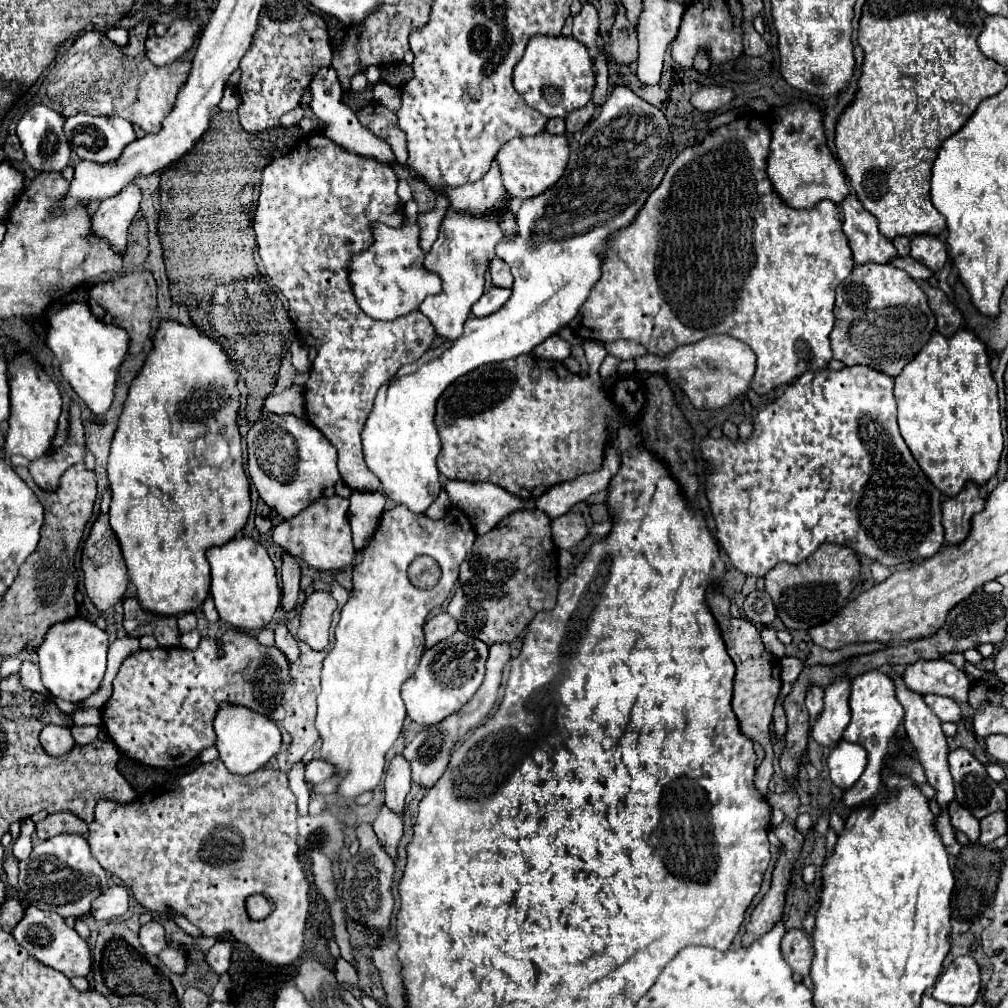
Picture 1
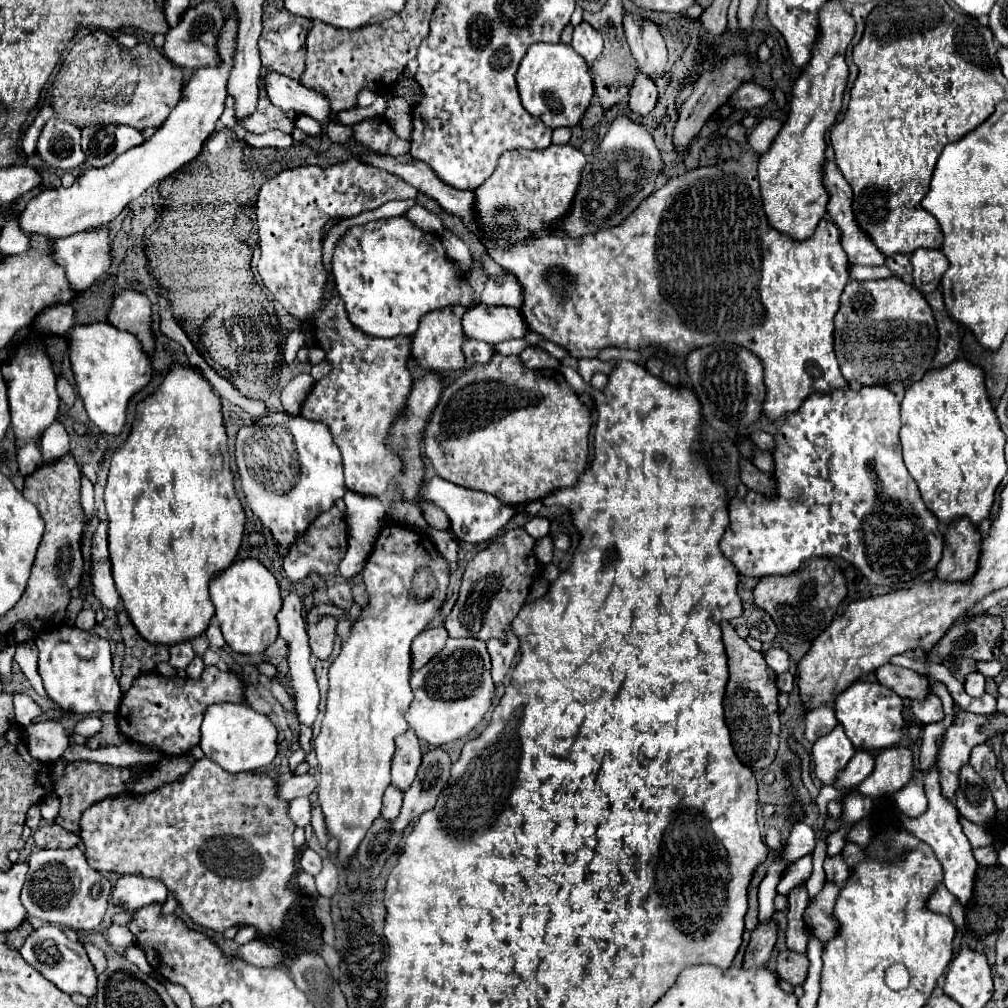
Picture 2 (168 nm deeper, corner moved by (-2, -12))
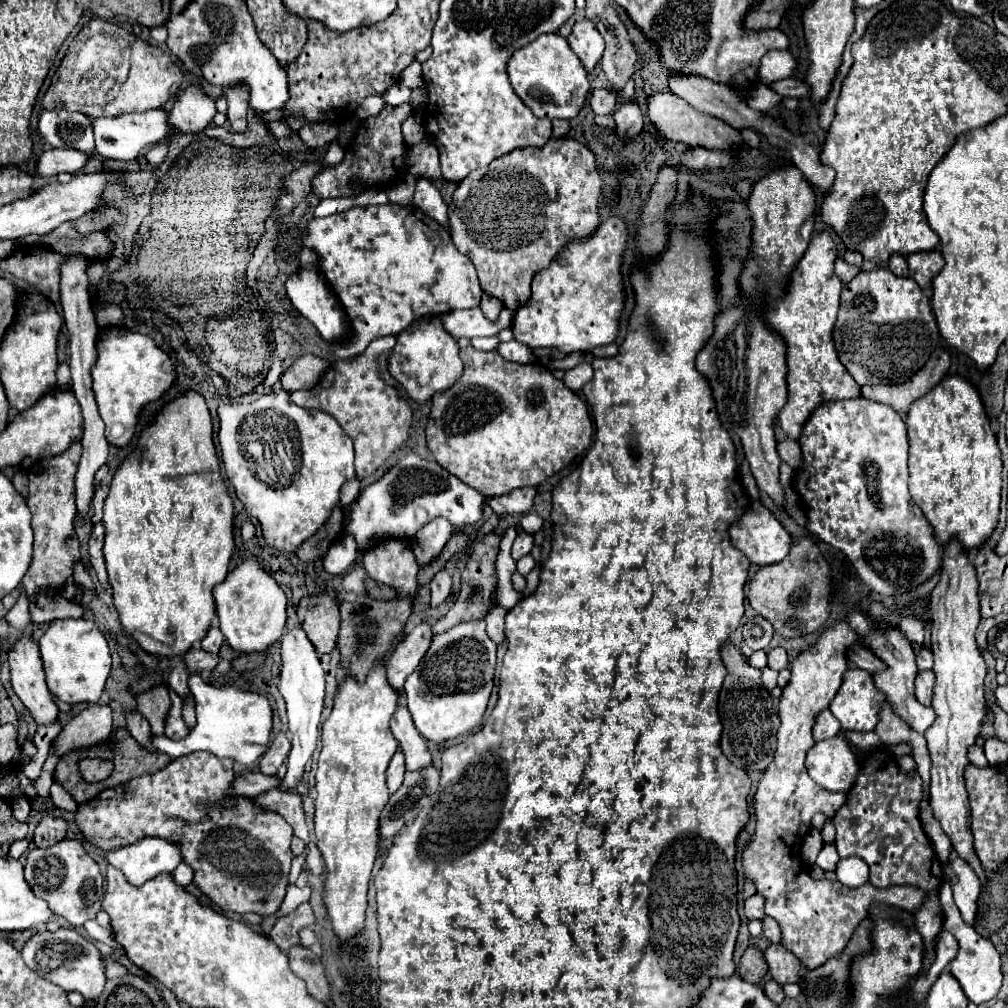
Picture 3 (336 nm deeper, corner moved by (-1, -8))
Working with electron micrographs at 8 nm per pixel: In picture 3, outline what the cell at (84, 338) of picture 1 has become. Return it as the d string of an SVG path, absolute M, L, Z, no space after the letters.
M122 326L110 328L98 338L98 358L92 366L92 390L106 424L106 438L112 446L126 446L136 430L136 418L142 406L158 400L174 382L174 366L150 336L130 332Z

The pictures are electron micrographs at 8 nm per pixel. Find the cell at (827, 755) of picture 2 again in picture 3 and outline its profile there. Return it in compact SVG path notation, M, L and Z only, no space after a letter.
M840 734L812 746L806 756L806 770L810 778L826 790L848 792L856 782L860 766L848 740Z

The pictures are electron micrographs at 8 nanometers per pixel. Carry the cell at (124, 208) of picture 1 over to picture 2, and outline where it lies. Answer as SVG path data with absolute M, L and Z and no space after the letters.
M89 230L89 232L79 232L61 240L53 242L51 248L51 256L53 260L65 268L67 280L69 280L69 288L75 294L81 294L85 290L89 290L95 280L105 274L111 266L111 246L109 246L109 238L107 238L107 230Z

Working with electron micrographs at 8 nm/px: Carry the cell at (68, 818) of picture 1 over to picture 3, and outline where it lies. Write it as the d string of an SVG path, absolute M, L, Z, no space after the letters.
M46 814L34 830L34 842L38 848L54 846L66 838L66 830L68 830L68 824L64 818L56 818L56 816Z

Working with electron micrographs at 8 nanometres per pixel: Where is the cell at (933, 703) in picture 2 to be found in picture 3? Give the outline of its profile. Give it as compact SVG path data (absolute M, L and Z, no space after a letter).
M926 670L916 676L916 700L924 706L932 706L932 688L934 688L934 672Z

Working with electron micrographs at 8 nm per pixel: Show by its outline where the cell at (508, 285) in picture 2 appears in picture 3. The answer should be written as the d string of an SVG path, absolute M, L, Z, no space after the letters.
M482 292L482 300L480 300L480 308L484 312L484 316L488 316L488 320L496 320L500 310L504 308L504 304L496 298L496 296L488 296L486 292Z

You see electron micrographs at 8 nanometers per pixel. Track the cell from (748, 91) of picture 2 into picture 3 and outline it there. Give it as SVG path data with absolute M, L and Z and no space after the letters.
M784 78L784 80L772 82L768 88L780 96L794 96L794 98L806 98L808 96L808 86L796 78Z

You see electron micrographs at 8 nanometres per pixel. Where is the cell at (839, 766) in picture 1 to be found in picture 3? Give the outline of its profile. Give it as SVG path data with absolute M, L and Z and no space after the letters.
M824 844L824 848L820 850L818 858L816 858L816 864L822 868L822 870L836 870L836 864L838 864L840 856L836 852L836 846L834 844Z

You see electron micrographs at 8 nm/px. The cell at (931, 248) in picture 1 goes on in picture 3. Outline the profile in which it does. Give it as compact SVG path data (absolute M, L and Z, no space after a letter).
M930 250L930 252L914 252L908 256L910 264L910 278L922 288L932 286L932 278L944 268L946 260L940 250Z

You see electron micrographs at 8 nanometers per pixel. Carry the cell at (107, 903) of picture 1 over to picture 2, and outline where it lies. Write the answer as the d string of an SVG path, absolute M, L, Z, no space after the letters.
M119 876L113 888L113 900L121 910L135 910L153 902L165 902L167 888L161 880L149 880L147 876Z

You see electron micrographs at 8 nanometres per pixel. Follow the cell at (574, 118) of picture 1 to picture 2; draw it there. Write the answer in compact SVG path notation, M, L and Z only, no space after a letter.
M591 104L591 106L587 108L581 124L583 124L585 128L591 128L591 126L595 126L601 118L603 118L603 108L601 108L601 104Z

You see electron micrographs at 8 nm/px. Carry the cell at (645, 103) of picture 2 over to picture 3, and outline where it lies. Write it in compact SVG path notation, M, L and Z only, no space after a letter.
M628 100L626 104L622 104L616 112L614 112L614 120L616 120L616 132L618 134L638 134L644 128L644 114L638 106L638 102Z

